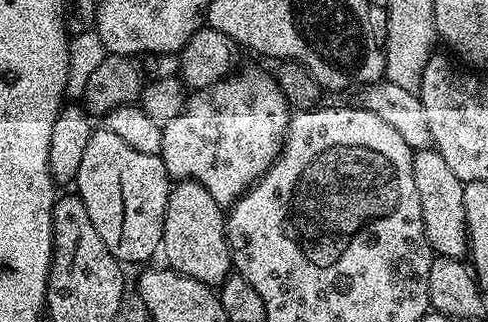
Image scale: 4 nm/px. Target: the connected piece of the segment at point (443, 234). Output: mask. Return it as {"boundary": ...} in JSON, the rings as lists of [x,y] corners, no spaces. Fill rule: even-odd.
{"boundary":[[[435,148],[418,149],[413,154],[415,191],[419,191],[419,207],[423,211],[423,227],[434,254],[464,258],[469,252],[469,232],[463,211],[465,182],[451,172],[451,166]]]}

